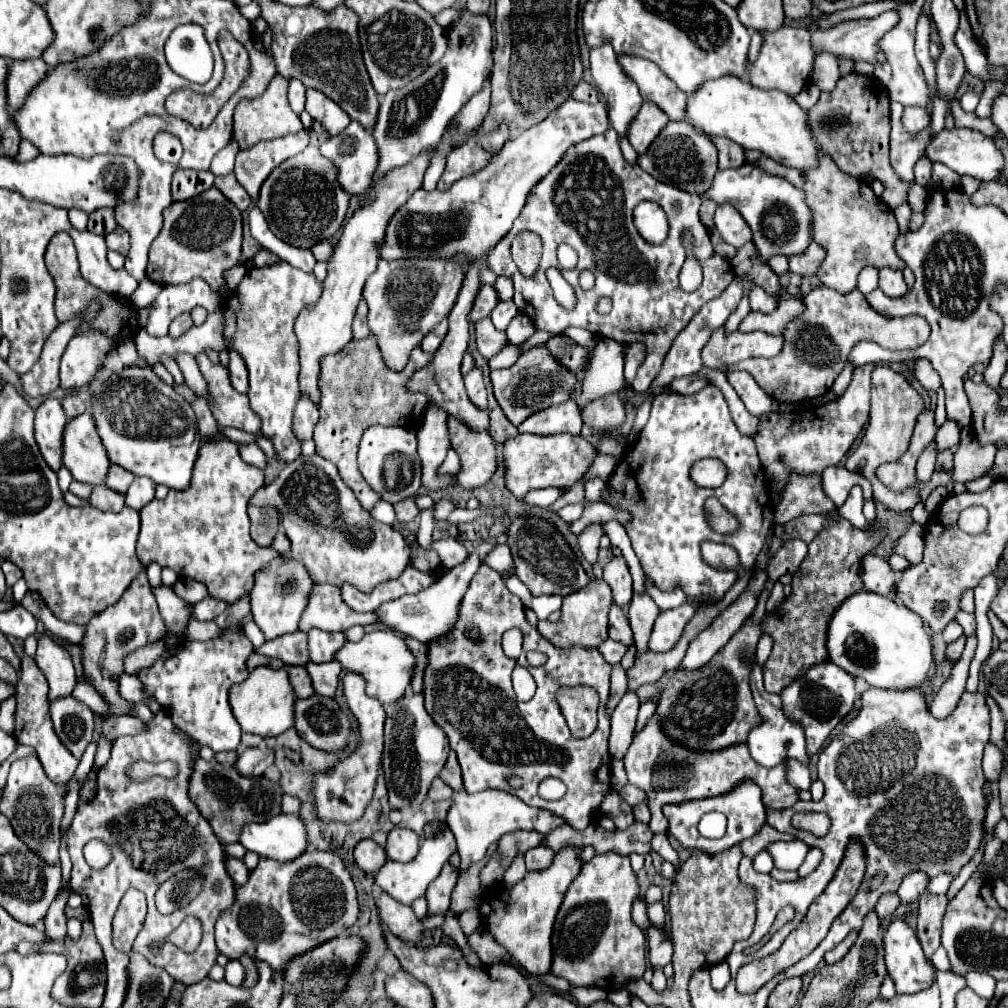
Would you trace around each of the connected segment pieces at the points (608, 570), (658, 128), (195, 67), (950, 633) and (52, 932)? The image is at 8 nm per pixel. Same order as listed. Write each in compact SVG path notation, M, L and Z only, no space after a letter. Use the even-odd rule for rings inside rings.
M622 556L612 558L604 568L604 580L612 588L612 598L618 606L626 606L632 600L632 576Z
M648 102L642 104L638 116L634 118L628 130L628 140L638 156L646 154L648 146L654 142L654 138L662 132L666 124L668 124L668 118L666 114L662 114L662 110L658 110L658 106Z
M196 24L178 26L166 42L168 66L182 78L204 84L212 76L212 52L204 30Z
M952 620L943 631L943 639L946 644L956 641L963 634L963 628L955 621Z
M70 886L58 894L58 898L52 902L44 924L46 924L46 934L54 940L62 940L66 936L66 906L68 906L68 896L70 896Z

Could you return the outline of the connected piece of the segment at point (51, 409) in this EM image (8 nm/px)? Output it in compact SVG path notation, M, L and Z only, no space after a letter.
M46 398L36 410L36 442L54 472L62 466L62 430L66 428L66 422L62 404L56 398Z

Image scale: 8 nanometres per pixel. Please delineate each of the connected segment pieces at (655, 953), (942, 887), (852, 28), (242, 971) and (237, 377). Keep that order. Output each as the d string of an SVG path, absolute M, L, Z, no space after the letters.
M651 923L650 928L646 931L648 940L648 958L650 958L650 966L656 968L664 968L670 958L672 958L672 944L668 942L666 932L662 932L654 924Z
M940 874L940 876L936 876L936 878L932 878L932 880L928 882L926 890L930 890L932 894L944 894L944 892L948 890L950 882L952 882L952 876L948 876L948 874Z
M888 10L888 12L882 12L880 16L876 18L870 18L870 20L848 20L848 22L840 22L828 30L816 30L812 32L812 50L814 54L822 54L822 52L830 52L834 54L838 60L852 60L852 62L858 62L858 60L864 60L864 62L870 62L872 66L876 66L876 54L880 52L878 50L878 42L880 38L898 24L898 14Z
M230 960L228 966L226 966L226 978L224 978L224 980L226 980L228 984L242 986L244 978L246 978L246 968L242 966L242 962L240 962L240 960Z
M230 350L230 364L228 364L228 372L230 372L230 382L232 386L246 394L248 392L248 370L246 364L242 362L242 356L236 350Z

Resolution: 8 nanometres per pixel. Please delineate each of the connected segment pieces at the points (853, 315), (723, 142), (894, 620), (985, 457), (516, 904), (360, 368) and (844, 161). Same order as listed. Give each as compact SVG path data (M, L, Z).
M820 286L804 296L804 304L806 312L798 320L790 322L784 332L786 342L778 356L748 358L736 366L730 366L730 370L750 372L760 388L764 388L764 392L778 402L800 402L826 394L844 368L850 350L860 340L872 340L890 350L910 350L922 346L930 334L930 324L924 318L886 318L878 314L858 290L850 294L838 294L826 286Z
M710 136L710 138L714 142L714 146L718 148L718 168L722 168L722 170L738 168L746 162L742 146L738 146L736 142L730 142L726 138L718 138L718 136Z
M866 590L844 600L834 612L828 626L828 652L836 666L882 690L920 688L932 670L932 642L922 618L886 596Z
M972 426L962 430L962 440L954 454L954 472L952 482L966 484L970 480L978 480L986 476L994 466L994 454L990 446L982 446L978 438L974 438Z
M566 846L554 856L550 868L542 872L528 872L522 882L512 888L500 888L496 896L488 900L492 906L492 916L488 918L488 930L494 938L510 950L516 962L526 968L530 974L546 974L552 966L552 928L562 898L578 876L582 862L578 860L580 848Z
M362 300L358 304L352 324L353 338L362 340L350 340L338 354L326 356L320 362L320 378L318 378L320 420L314 426L314 442L316 442L316 452L338 466L346 486L354 490L362 508L370 512L382 500L382 496L374 492L358 472L358 464L356 464L358 442L362 438L362 432L374 424L382 424L382 426L400 424L412 430L420 426L430 396L424 392L406 390L406 382L412 378L414 372L430 366L432 354L426 354L420 346L416 346L404 370L400 372L390 370L382 358L382 352L378 350L378 340L374 338L374 334L369 334L366 316L368 316L368 306L366 300Z
M848 74L840 78L832 92L822 92L818 104L808 110L812 132L822 146L822 150L832 156L832 160L840 166L842 172L852 176L870 174L874 180L884 184L882 200L896 208L906 204L910 182L902 182L888 160L888 142L890 142L890 100L888 92L882 90L874 76Z

